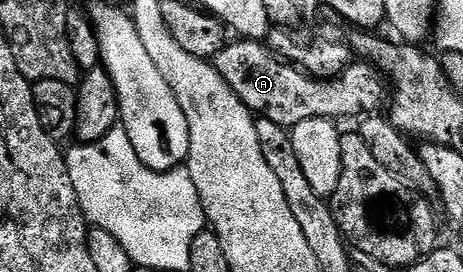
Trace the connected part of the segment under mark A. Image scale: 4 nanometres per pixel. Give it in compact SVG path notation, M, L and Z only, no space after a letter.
M234 39L213 57L212 63L220 71L220 75L224 75L224 79L236 91L239 99L249 107L251 113L264 119L272 119L272 123L289 130L304 123L304 119L358 119L363 115L377 114L388 105L386 78L375 65L361 59L347 65L339 76L323 79L279 57L271 51L269 44L249 39Z

